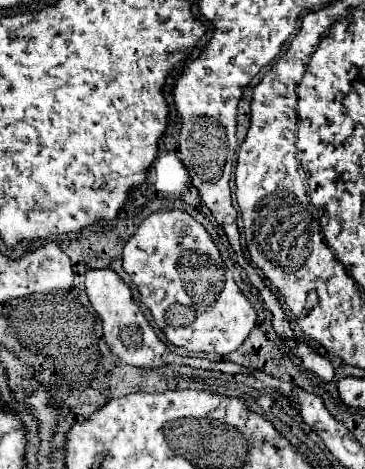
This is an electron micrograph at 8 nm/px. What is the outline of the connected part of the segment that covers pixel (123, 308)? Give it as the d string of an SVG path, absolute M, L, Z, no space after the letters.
M101 268L101 270L87 270L87 294L89 300L95 308L95 312L101 316L103 322L103 332L109 348L127 364L131 366L141 366L141 368L159 368L165 364L189 364L193 358L183 358L173 354L155 334L147 318L143 316L141 308L133 300L133 292L129 284L111 268Z

